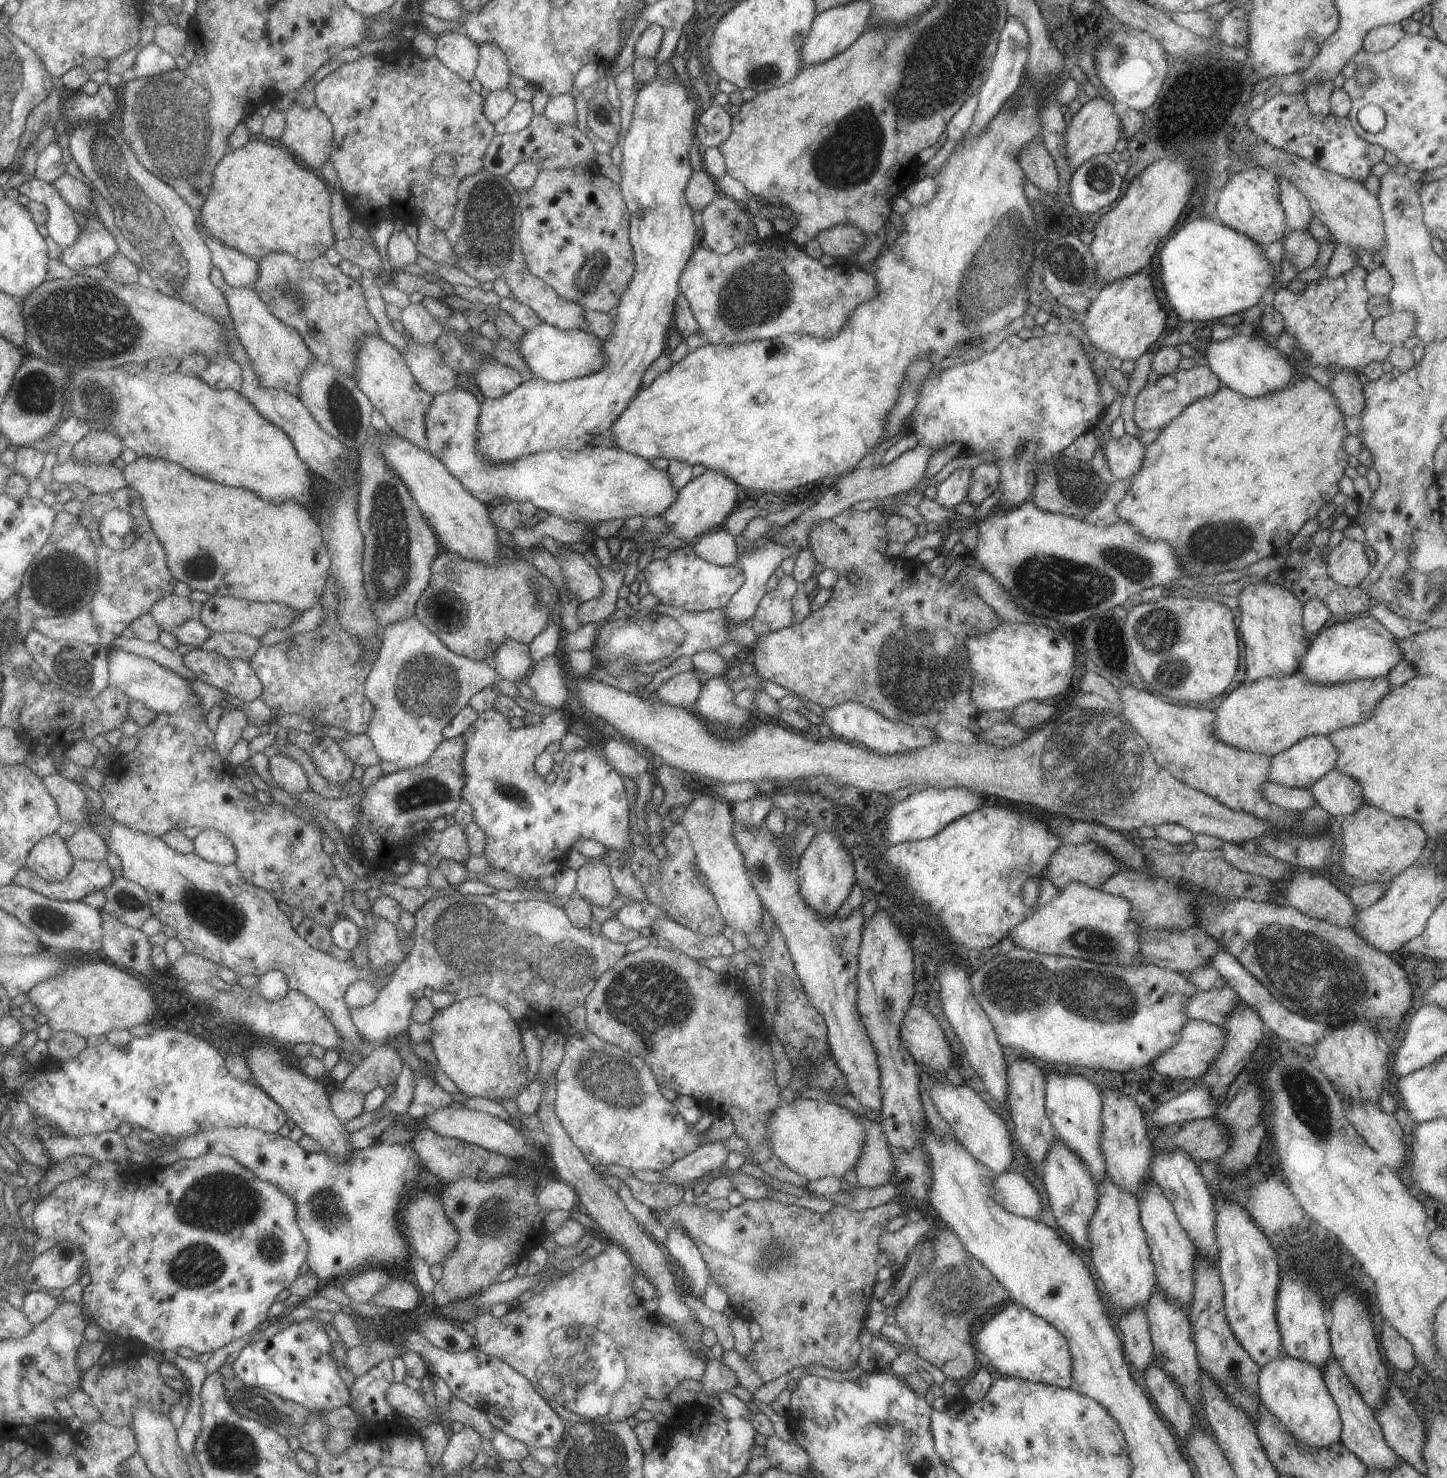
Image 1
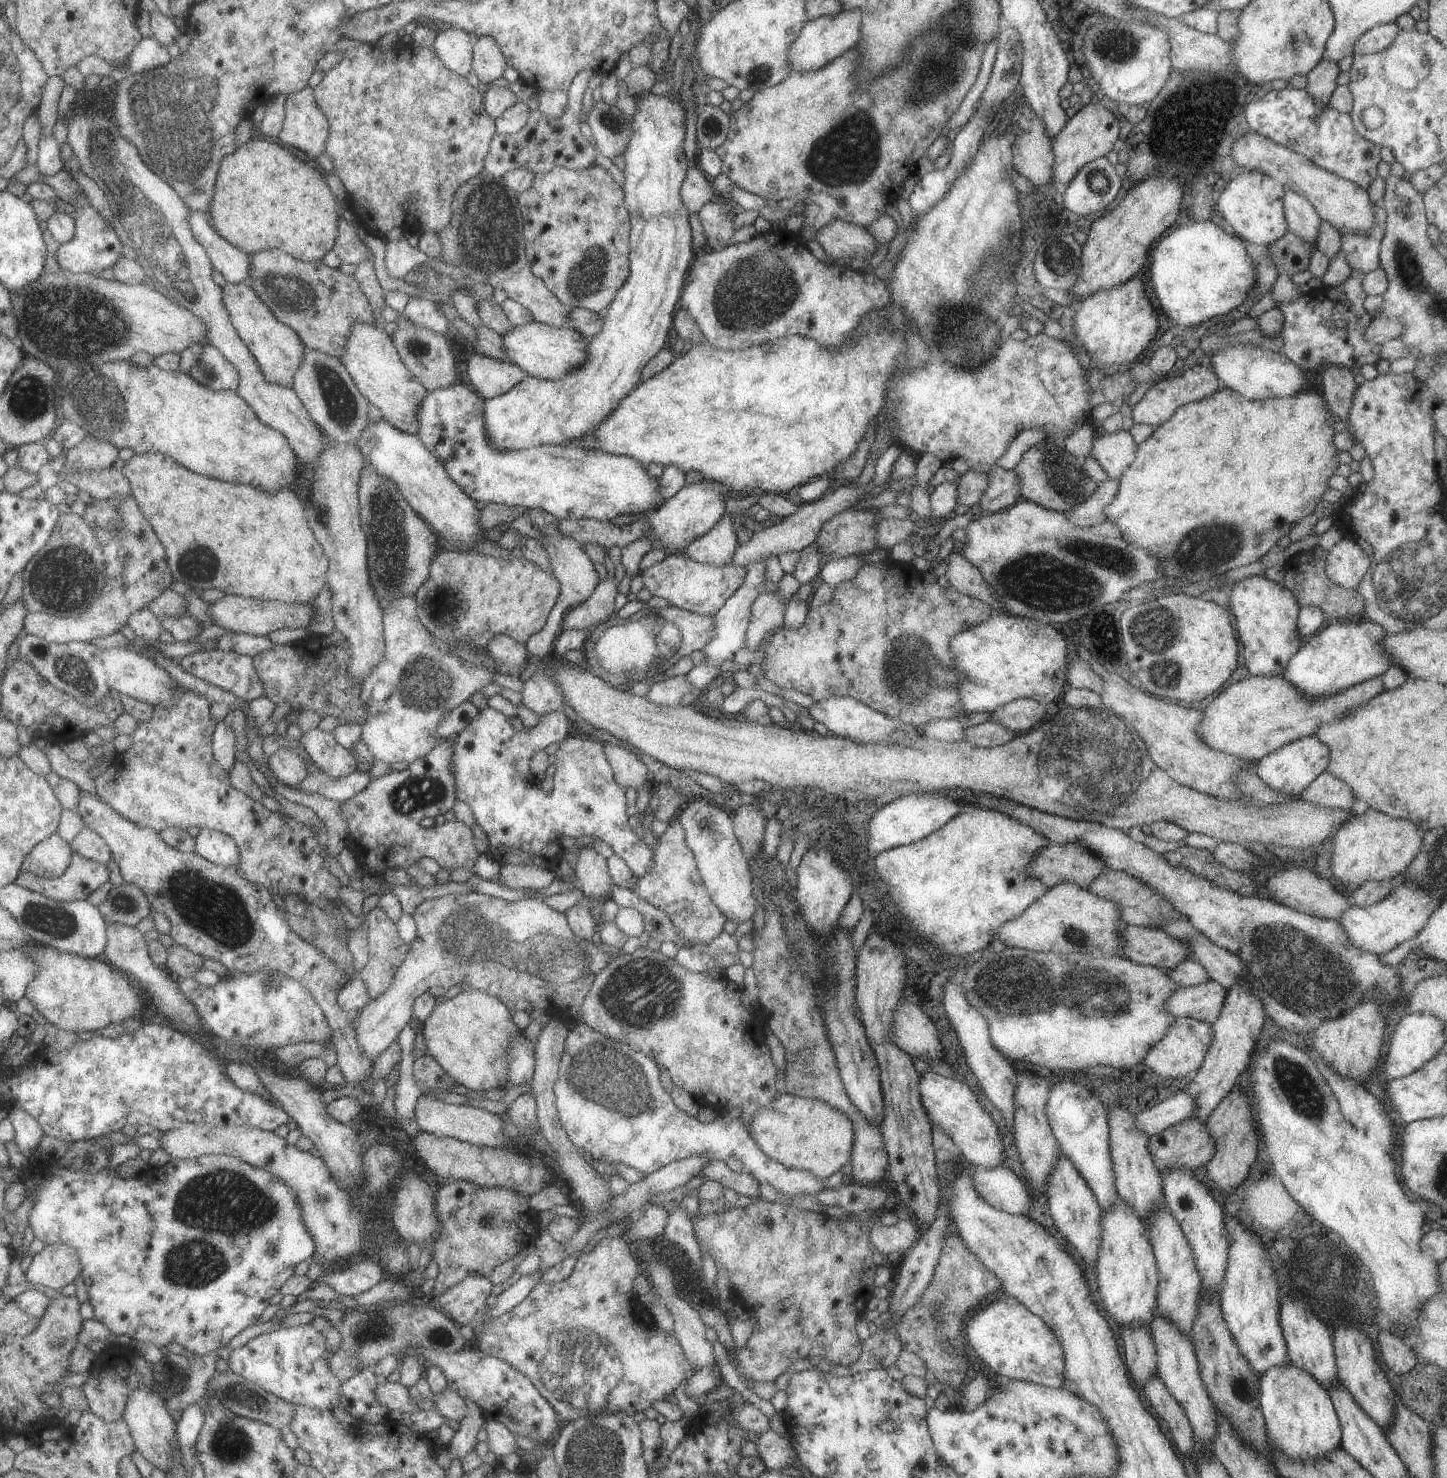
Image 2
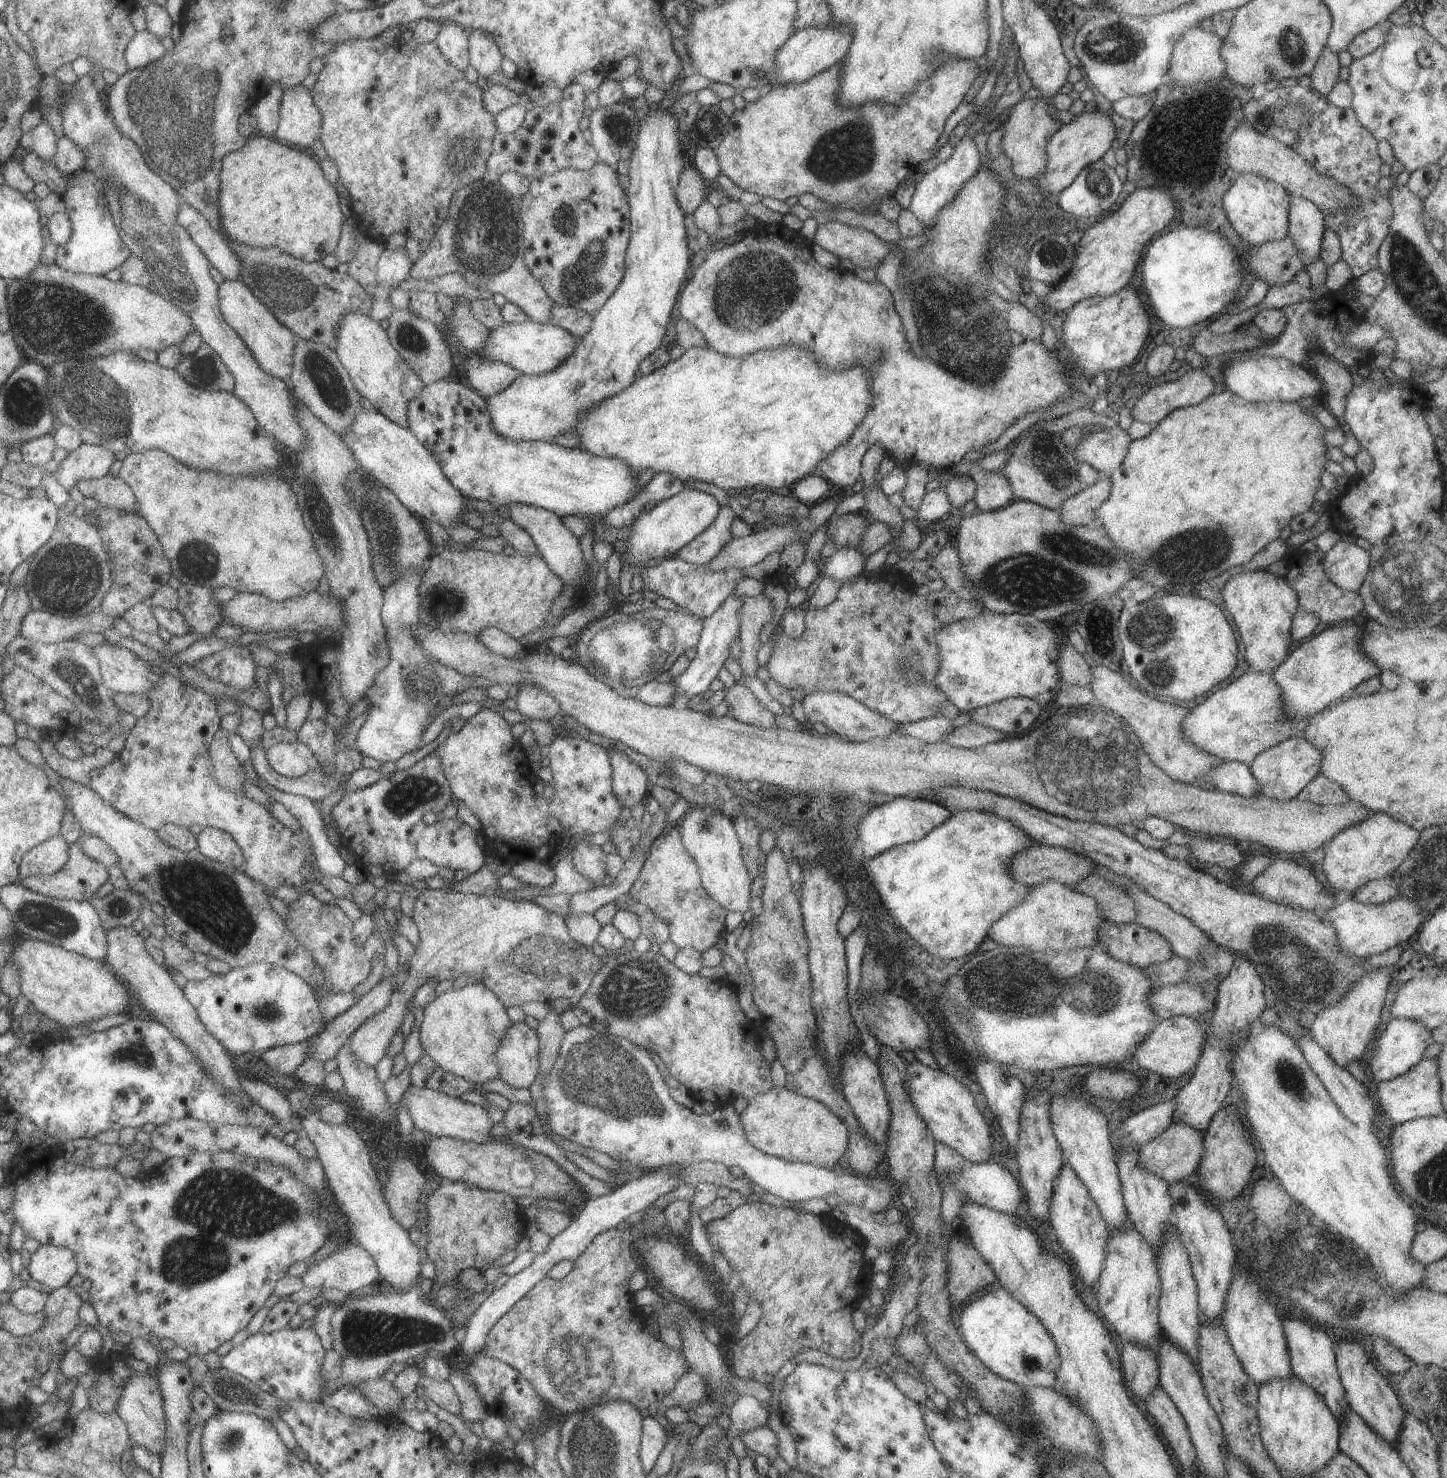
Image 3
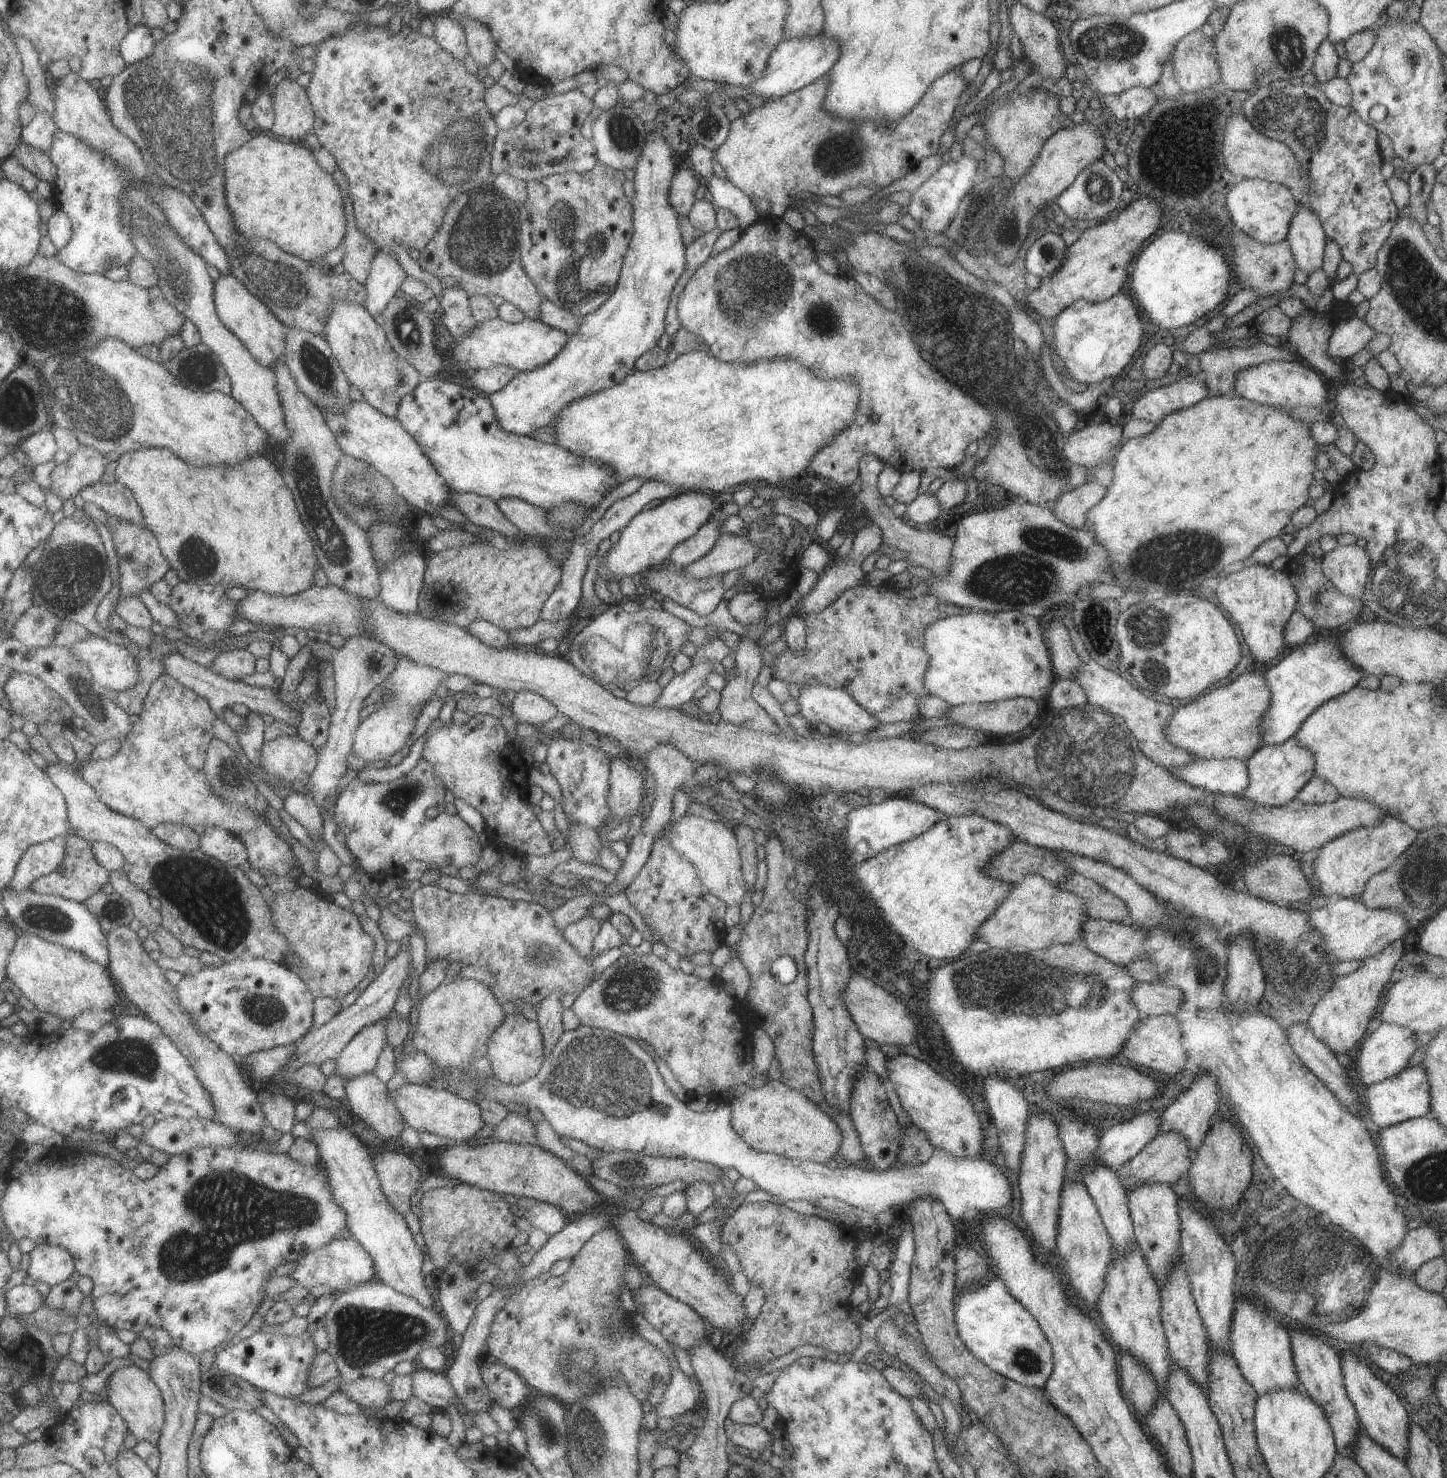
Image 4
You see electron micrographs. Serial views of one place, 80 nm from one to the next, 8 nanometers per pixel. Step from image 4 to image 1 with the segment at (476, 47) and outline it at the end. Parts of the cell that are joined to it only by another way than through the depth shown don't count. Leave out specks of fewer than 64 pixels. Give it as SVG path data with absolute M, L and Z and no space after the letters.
M479 44L479 63L475 78L489 91L512 89L511 70L506 54L497 44Z

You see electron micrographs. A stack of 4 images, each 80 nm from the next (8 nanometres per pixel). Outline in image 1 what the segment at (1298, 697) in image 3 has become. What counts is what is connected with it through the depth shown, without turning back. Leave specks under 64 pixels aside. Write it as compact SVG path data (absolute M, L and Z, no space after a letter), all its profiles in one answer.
M1374 617L1356 618L1336 623L1312 638L1307 653L1299 661L1298 673L1315 683L1345 683L1358 679L1373 679L1387 674L1404 655L1399 640Z

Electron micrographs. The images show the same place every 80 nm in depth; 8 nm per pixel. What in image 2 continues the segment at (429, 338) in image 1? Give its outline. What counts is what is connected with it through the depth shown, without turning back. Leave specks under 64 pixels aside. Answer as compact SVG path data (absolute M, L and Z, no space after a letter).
M412 296L400 316L409 320L411 324L427 328L439 335L448 336L450 323L436 310L436 304L433 301Z

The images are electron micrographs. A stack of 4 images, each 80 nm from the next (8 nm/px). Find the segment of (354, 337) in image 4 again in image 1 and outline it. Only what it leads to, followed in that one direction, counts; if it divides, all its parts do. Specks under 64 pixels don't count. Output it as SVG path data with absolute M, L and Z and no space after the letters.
M365 336L357 352L357 374L354 376L358 388L368 396L373 407L378 409L387 424L404 440L428 451L425 416L433 396L420 388L403 354L387 343L381 336Z

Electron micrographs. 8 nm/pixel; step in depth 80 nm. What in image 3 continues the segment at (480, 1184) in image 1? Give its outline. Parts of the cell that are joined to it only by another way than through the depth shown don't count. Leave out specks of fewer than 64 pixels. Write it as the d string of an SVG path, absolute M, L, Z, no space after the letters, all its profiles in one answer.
M462 1180L436 1185L433 1193L426 1196L425 1206L430 1230L427 1253L435 1264L435 1288L453 1283L466 1269L484 1272L526 1237L527 1221L531 1219L530 1212L522 1210L513 1196L487 1191Z

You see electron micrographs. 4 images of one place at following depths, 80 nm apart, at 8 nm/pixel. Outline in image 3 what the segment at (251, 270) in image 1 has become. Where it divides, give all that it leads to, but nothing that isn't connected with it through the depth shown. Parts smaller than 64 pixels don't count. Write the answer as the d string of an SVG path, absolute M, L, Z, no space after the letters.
M182 201L181 210L177 212L177 220L193 237L193 241L202 249L202 252L225 277L226 281L235 281L241 278L239 256L227 243L222 233L219 233L198 209Z

